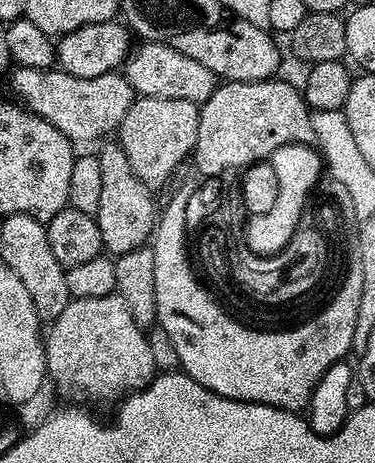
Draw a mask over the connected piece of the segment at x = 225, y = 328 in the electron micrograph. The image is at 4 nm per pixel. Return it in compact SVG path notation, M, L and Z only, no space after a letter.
M182 190L178 197L178 201L170 201L164 205L164 211L159 212L156 222L156 238L153 240L152 248L154 250L154 262L156 263L156 311L158 312L157 324L167 332L168 339L172 339L172 344L176 347L179 355L179 363L181 372L188 374L192 379L196 379L196 383L200 383L208 391L212 391L221 397L227 397L233 401L251 401L257 405L271 405L277 409L289 409L291 411L302 411L310 404L310 397L313 395L314 388L317 386L318 380L326 371L337 361L343 360L347 354L351 352L354 343L354 332L356 331L356 319L354 313L354 283L343 276L340 281L340 291L335 293L329 301L326 302L324 308L315 313L311 321L305 321L304 324L296 326L295 329L284 329L281 331L263 331L261 329L250 329L247 325L241 323L231 317L213 297L210 296L206 286L198 280L198 274L194 272L193 264L188 256L188 233L183 226L183 206L188 203L190 191Z

